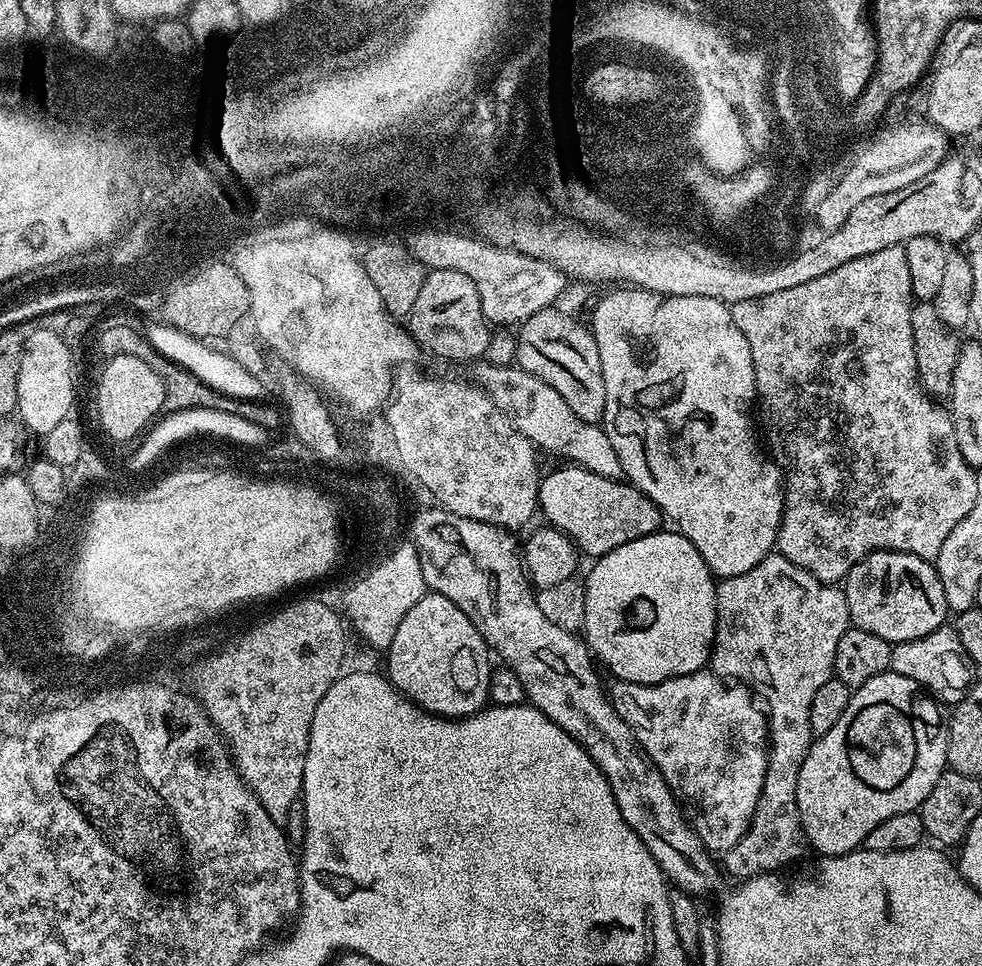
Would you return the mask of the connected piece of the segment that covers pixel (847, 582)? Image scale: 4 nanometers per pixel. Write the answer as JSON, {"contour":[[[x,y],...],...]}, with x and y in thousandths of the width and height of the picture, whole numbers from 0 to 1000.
{"contour":[[[888,571],[881,580],[876,580],[871,584],[867,590],[864,591],[863,596],[857,601],[857,612],[862,623],[864,624],[864,636],[867,645],[873,650],[878,652],[886,652],[886,656],[894,656],[894,660],[902,660],[907,668],[918,667],[924,663],[934,663],[943,656],[947,656],[951,652],[962,649],[964,640],[967,638],[967,630],[965,628],[965,620],[961,614],[961,604],[957,600],[956,594],[953,592],[952,587],[946,581],[940,580],[938,576],[931,573],[923,573],[922,571]]]}

